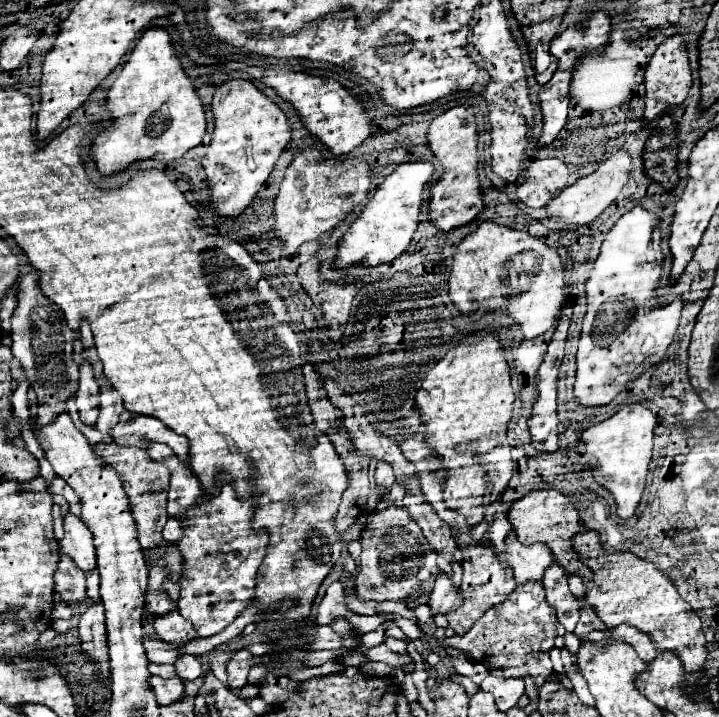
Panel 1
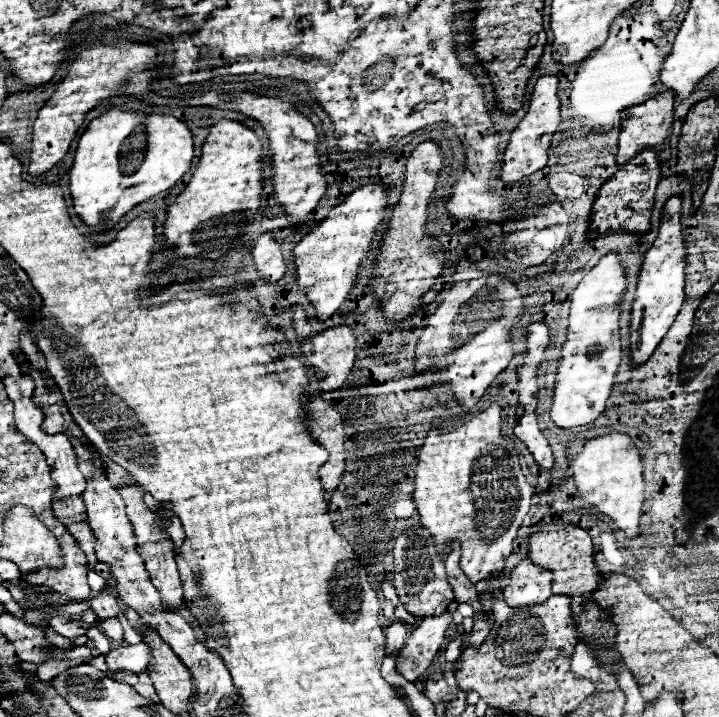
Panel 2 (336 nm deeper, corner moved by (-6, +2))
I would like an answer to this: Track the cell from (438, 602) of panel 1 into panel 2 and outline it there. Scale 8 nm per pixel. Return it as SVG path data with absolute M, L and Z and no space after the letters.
M452 614L434 616L418 622L408 642L396 656L396 670L406 680L416 682L432 664L434 656L444 644L444 632L452 624Z

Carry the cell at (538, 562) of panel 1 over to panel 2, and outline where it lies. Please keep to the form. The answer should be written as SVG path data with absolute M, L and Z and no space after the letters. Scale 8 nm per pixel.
M528 558L522 560L510 574L508 578L508 586L504 588L504 600L508 606L512 608L522 608L522 606L536 606L536 604L544 604L544 600L548 600L552 596L552 576L550 572L546 572L544 568L538 568L536 564L532 564Z

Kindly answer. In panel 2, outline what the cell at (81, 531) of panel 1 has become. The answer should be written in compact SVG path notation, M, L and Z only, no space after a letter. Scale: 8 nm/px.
M114 578L106 584L106 588L94 596L90 600L92 604L92 610L96 612L98 620L106 620L106 618L114 618L120 614L120 604L118 604L118 598L114 596Z

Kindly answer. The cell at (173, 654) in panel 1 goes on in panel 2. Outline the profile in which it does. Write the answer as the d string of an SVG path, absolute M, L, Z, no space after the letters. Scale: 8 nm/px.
M140 642L138 646L114 646L108 654L106 654L106 666L108 672L120 672L120 670L132 670L136 674L146 670L146 664L150 660L150 648L148 644Z

